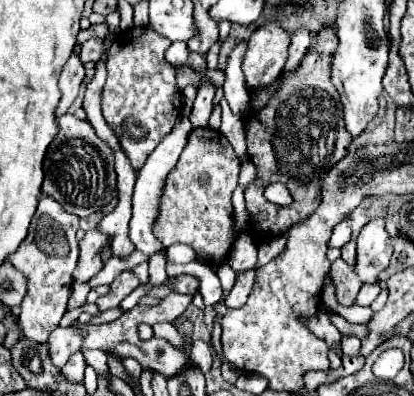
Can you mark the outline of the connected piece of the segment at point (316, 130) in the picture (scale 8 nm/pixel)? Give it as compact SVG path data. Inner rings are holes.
M330 27L322 29L314 37L314 47L306 53L296 73L286 75L280 81L276 97L264 109L256 111L248 121L248 155L256 165L258 179L244 191L246 209L250 215L248 233L256 243L284 235L294 223L308 219L318 207L318 187L324 171L328 171L342 155L346 155L352 135L344 127L344 111L340 95L330 81L332 57L336 55L338 37ZM296 173L296 175L286 175ZM270 181L288 183L294 203L290 207L274 207L264 201L264 187ZM256 221L256 231L254 231Z

